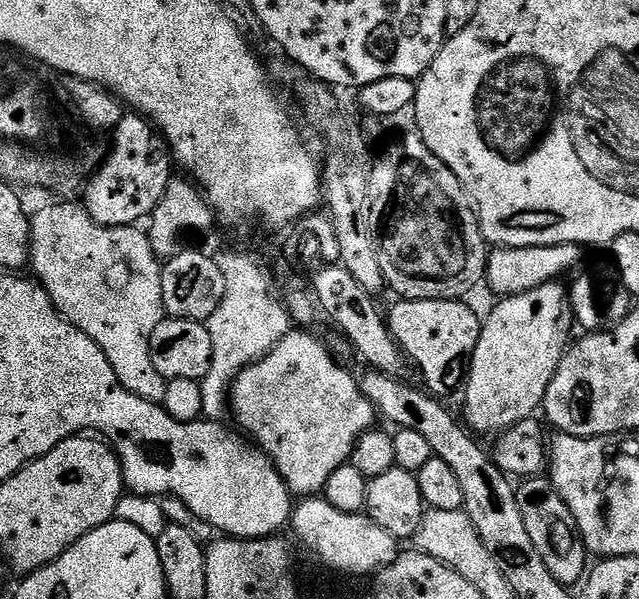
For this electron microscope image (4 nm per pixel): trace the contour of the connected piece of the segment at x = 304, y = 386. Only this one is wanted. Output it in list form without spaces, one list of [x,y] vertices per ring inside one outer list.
[[[297,331],[285,333],[263,357],[259,358],[258,361],[253,361],[247,369],[240,370],[230,387],[228,409],[231,414],[234,412],[234,417],[238,420],[239,426],[237,425],[237,428],[241,430],[257,448],[261,449],[262,452],[266,454],[267,459],[274,464],[276,471],[282,476],[282,481],[286,484],[290,493],[293,494],[295,498],[305,499],[321,494],[323,490],[325,490],[326,483],[332,475],[332,471],[336,471],[340,466],[349,462],[350,452],[354,449],[355,442],[362,437],[362,434],[368,433],[371,429],[375,428],[376,410],[374,405],[363,396],[357,378],[353,377],[344,366],[334,365],[333,355],[330,354],[312,334],[306,333],[310,331],[298,332],[302,333],[297,333]]]

